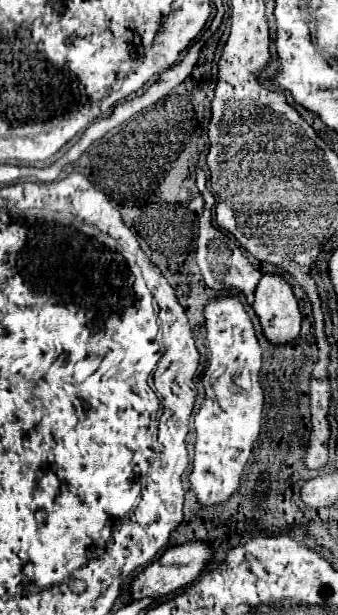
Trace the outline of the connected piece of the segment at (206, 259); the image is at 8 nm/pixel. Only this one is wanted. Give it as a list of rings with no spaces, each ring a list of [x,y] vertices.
[[[204,206],[204,212],[200,216],[200,222],[198,222],[198,240],[196,240],[196,254],[198,254],[198,268],[204,276],[204,282],[210,286],[210,288],[216,288],[216,290],[228,290],[228,288],[236,288],[232,292],[240,292],[246,296],[246,300],[252,304],[252,298],[254,298],[254,290],[256,290],[256,284],[260,280],[260,268],[254,266],[246,254],[240,250],[240,246],[226,234],[222,232],[220,228],[216,228],[212,224],[212,218],[210,218],[210,210],[212,206]]]

